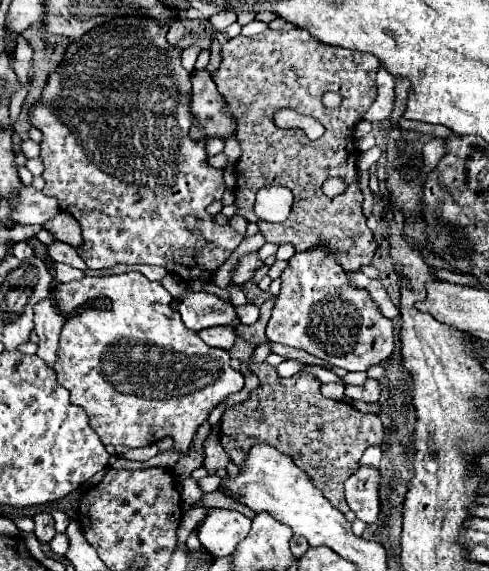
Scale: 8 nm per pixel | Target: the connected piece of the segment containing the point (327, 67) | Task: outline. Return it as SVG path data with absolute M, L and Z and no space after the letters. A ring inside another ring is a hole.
M267 30L253 38L235 36L221 46L221 62L211 76L219 92L233 104L233 114L237 114L241 158L237 162L235 214L257 222L265 242L291 242L297 252L301 252L327 240L329 246L337 250L337 262L345 272L359 272L361 266L371 264L377 244L361 210L363 194L357 184L357 156L353 156L357 146L353 134L355 124L375 102L377 68L377 56L323 44L307 30ZM325 90L335 90L343 96L339 110L327 110L321 104ZM283 108L317 118L325 126L325 134L313 142L301 128L285 130L275 126L273 114ZM331 176L339 176L347 184L345 192L335 198L327 198L321 190L323 180ZM271 184L287 186L295 196L293 210L281 224L261 222L253 212L255 194Z

